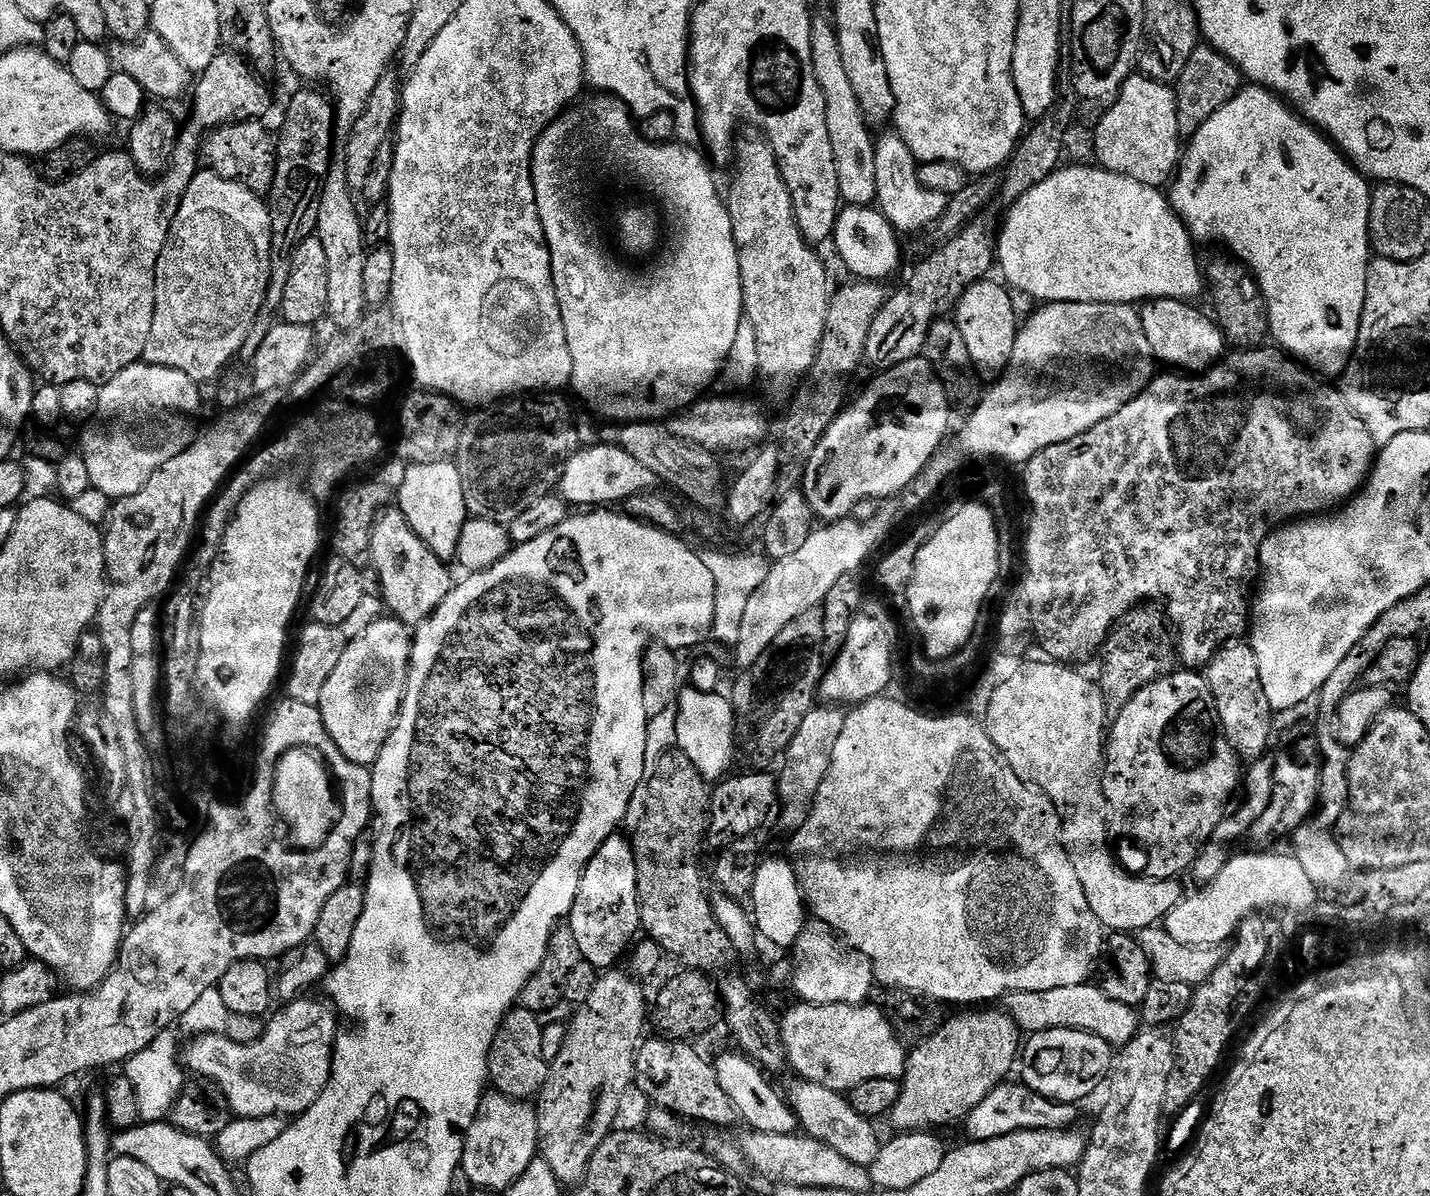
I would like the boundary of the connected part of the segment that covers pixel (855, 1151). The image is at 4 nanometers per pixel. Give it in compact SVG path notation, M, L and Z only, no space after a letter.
M800 1080L788 1092L786 1103L798 1121L799 1127L820 1143L838 1150L842 1158L850 1158L858 1166L871 1169L874 1158L878 1158L881 1137L876 1137L873 1121L860 1116L858 1110L848 1101L847 1095L835 1092L826 1086L818 1086L809 1080Z

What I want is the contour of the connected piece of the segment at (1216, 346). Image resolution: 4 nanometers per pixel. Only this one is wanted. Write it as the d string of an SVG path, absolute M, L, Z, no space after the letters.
M1154 300L1139 309L1140 321L1144 327L1148 349L1157 361L1160 359L1162 363L1172 367L1169 369L1179 370L1184 374L1203 374L1225 355L1226 341L1220 325L1214 322L1213 317L1203 316L1198 309L1192 307L1196 306L1182 300Z

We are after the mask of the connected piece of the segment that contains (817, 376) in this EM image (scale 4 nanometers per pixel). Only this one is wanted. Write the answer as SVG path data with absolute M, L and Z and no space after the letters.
M852 282L848 284L840 293L831 297L828 305L828 328L823 331L822 340L819 343L815 362L808 374L807 384L800 389L794 398L790 414L778 420L773 419L769 423L769 437L779 445L788 444L792 449L786 452L789 456L798 461L798 464L806 462L817 448L818 442L824 435L825 430L836 420L840 412L843 411L846 399L846 384L850 376L863 365L864 347L868 337L868 330L876 317L877 305L872 304L873 285L868 282Z

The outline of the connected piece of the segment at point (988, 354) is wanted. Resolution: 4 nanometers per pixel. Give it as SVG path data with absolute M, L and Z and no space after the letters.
M985 278L977 284L971 284L954 309L956 325L958 330L962 330L966 350L970 350L972 367L981 377L982 375L999 377L1012 364L1016 345L1018 331L1016 304L1012 301L1013 293L1003 283L1000 284L995 284L992 278Z

